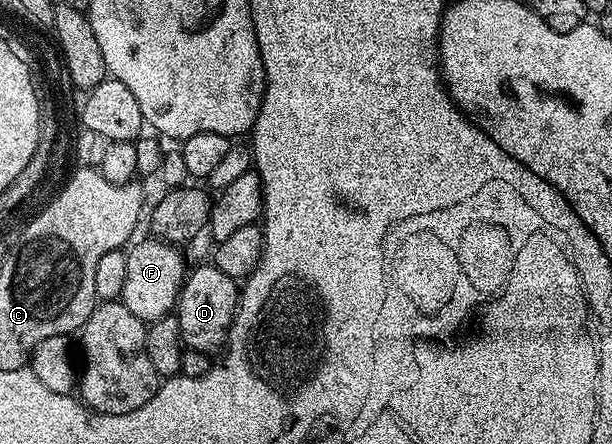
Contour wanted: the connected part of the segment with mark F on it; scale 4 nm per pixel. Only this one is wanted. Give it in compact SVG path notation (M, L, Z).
M164 240L152 241L128 247L125 255L127 280L123 284L123 292L120 296L120 301L124 302L125 307L135 312L135 316L139 316L146 324L158 322L159 319L170 317L174 313L187 273L185 258L178 247Z

